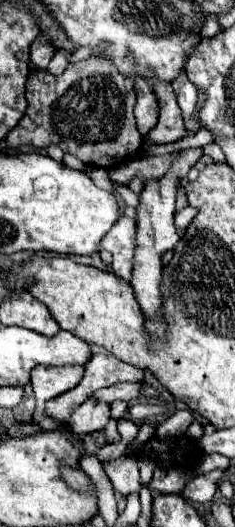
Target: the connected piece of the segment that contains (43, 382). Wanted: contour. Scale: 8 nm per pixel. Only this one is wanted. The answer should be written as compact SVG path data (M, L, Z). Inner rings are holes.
M36 365L30 375L30 383L34 387L36 395L36 408L33 413L35 422L44 430L62 429L64 423L54 421L51 417L43 414L45 403L52 397L58 397L66 393L68 389L76 387L82 379L84 367L48 367L48 365Z

